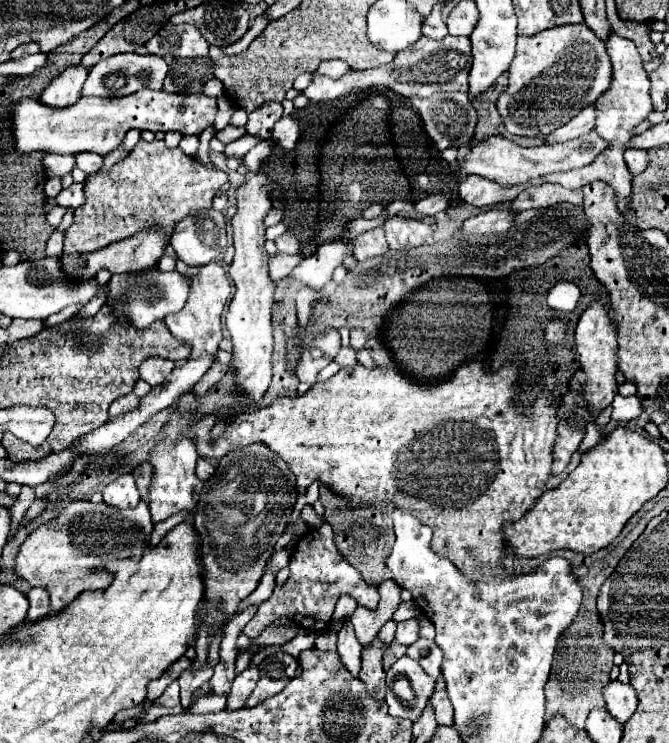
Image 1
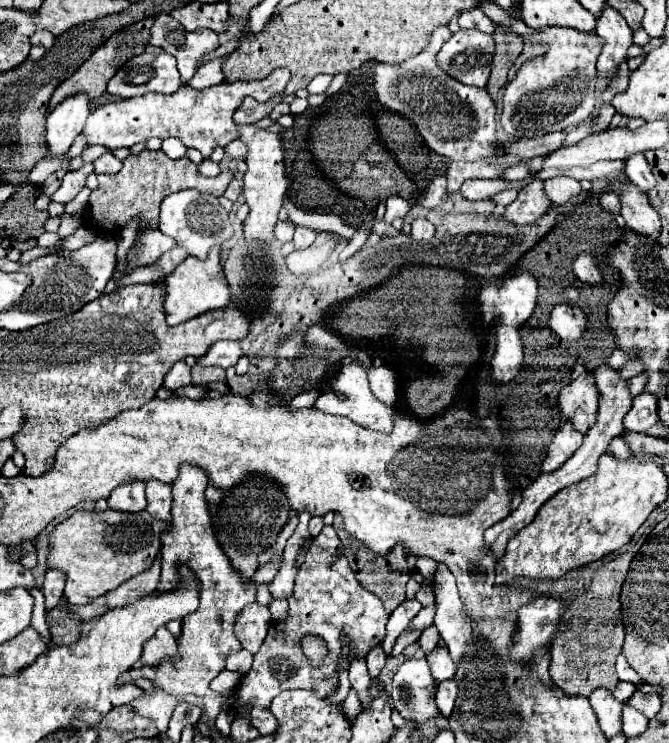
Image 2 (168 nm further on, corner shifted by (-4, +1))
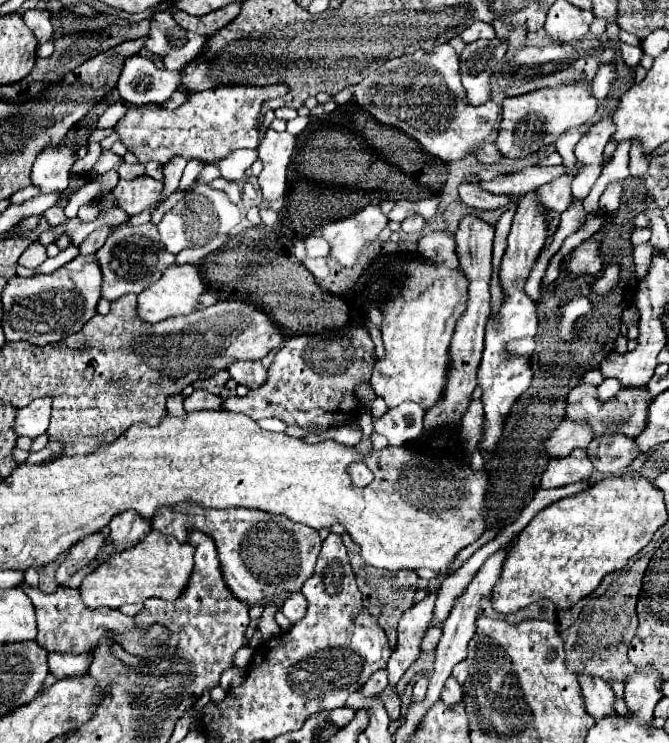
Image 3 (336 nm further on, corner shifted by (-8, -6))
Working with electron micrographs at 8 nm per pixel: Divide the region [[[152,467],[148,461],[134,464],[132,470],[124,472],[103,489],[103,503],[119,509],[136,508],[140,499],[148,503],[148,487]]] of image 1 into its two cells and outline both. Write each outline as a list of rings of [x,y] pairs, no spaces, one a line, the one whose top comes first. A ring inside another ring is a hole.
[[[142,461],[142,463],[134,464],[130,474],[133,475],[135,479],[137,488],[144,502],[148,503],[148,487],[149,481],[151,480],[152,467],[148,464],[148,461]]]
[[[130,471],[120,474],[116,477],[116,480],[107,484],[102,494],[104,504],[119,509],[136,508],[138,502],[142,499]]]

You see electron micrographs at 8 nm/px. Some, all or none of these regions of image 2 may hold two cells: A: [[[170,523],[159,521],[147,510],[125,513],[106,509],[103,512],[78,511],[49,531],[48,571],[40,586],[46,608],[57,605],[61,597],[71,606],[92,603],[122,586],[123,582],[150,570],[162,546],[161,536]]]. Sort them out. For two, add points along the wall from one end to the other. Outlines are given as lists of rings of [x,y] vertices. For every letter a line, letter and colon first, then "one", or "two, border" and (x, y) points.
A: two, border (48, 570), (60, 569), (63, 572), (65, 578), (64, 596)

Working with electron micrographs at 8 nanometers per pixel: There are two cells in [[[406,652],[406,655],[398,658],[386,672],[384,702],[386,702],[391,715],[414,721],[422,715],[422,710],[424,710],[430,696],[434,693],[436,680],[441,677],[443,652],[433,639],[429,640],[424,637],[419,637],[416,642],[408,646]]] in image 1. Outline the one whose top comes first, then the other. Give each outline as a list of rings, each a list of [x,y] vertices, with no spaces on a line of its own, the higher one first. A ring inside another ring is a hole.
[[[419,637],[416,642],[408,646],[406,652],[406,655],[419,663],[423,671],[434,678],[435,681],[441,677],[443,652],[433,639]]]
[[[404,655],[386,672],[384,702],[391,715],[414,721],[422,715],[435,686],[435,679],[419,663]]]

